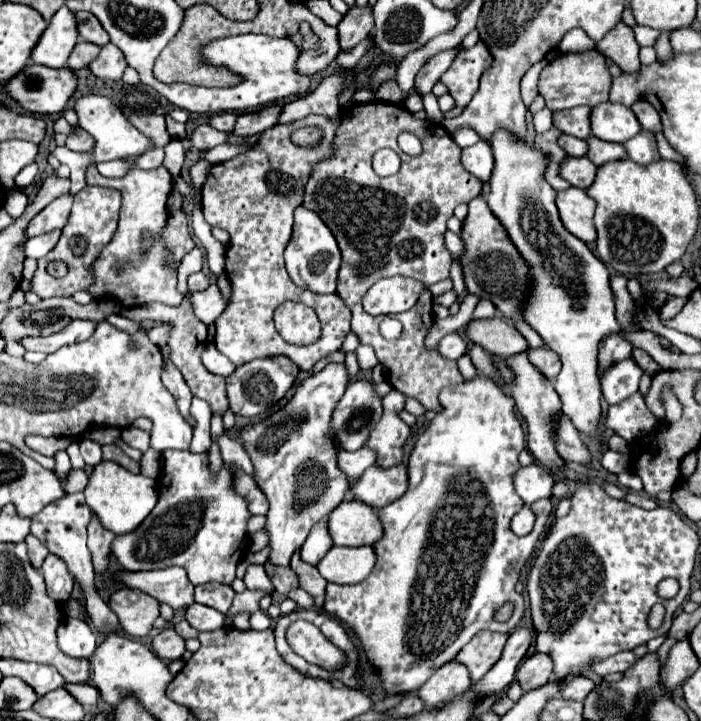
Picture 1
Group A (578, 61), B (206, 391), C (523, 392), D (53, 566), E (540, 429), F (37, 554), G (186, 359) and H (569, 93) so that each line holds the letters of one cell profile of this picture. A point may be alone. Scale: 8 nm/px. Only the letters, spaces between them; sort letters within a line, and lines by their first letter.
A H
B G
C E
D
F

